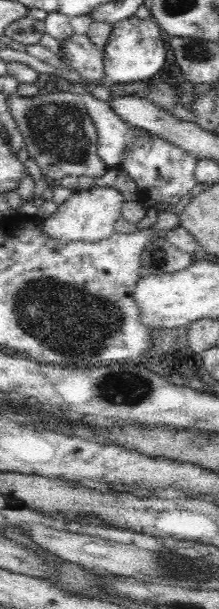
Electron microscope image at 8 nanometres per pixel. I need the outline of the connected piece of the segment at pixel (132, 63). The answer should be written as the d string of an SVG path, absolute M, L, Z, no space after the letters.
M131 16L123 22L113 24L113 30L109 34L107 46L103 50L105 54L105 76L113 84L121 82L151 82L161 68L165 66L165 54L167 52L167 36L163 34L161 26L155 22L155 18L139 20L137 16Z

